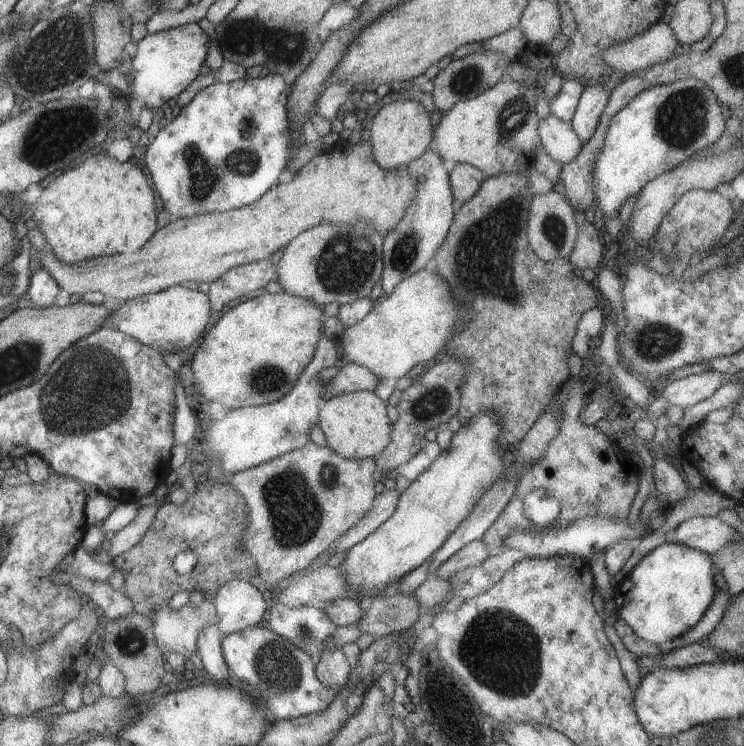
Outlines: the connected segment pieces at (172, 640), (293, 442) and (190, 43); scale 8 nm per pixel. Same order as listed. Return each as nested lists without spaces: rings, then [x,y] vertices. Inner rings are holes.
[[[203,601],[199,606],[186,602],[177,611],[166,604],[153,612],[151,630],[161,654],[174,651],[187,660],[196,650],[199,632],[216,622],[217,614],[212,602]]]
[[[322,334],[313,358],[283,398],[269,404],[232,409],[225,414],[223,420],[203,419],[203,430],[199,428],[201,436],[197,438],[196,444],[204,458],[207,461],[215,458],[221,474],[235,474],[305,446],[310,441],[311,427],[319,422],[319,409],[326,391],[326,384],[318,377],[318,373],[323,368],[335,366],[340,358],[338,343]]]
[[[197,23],[182,24],[166,31],[148,34],[134,42],[128,51],[131,60],[131,70],[127,74],[131,88],[128,98],[141,98],[142,106],[151,108],[153,112],[163,102],[172,103],[199,76],[199,70],[205,64],[208,45],[209,37]]]

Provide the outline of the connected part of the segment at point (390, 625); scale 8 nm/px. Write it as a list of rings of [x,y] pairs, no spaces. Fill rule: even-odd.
[[[395,593],[391,596],[376,596],[363,603],[363,616],[356,627],[359,632],[367,632],[375,638],[393,632],[408,630],[422,613],[421,606],[413,594]]]

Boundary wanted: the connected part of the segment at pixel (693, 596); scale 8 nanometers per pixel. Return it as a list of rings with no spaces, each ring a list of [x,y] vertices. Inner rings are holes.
[[[663,542],[660,546],[653,548],[653,550],[649,551],[639,562],[631,569],[628,575],[625,575],[624,578],[617,584],[614,589],[615,597],[617,601],[615,602],[615,609],[617,613],[617,619],[623,620],[623,622],[627,623],[627,626],[631,628],[631,630],[635,633],[635,636],[642,638],[645,642],[653,642],[653,644],[660,645],[661,643],[675,640],[675,638],[679,638],[679,636],[683,636],[685,632],[689,632],[697,622],[699,622],[703,618],[703,614],[705,614],[705,610],[711,606],[711,602],[713,602],[713,598],[715,598],[715,594],[717,594],[716,586],[714,584],[716,570],[711,562],[710,555],[701,550],[695,550],[689,548],[688,546],[683,546],[682,544],[675,543],[667,543]]]

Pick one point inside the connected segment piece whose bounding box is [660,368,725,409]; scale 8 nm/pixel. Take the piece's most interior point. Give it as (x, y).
(683, 392)

